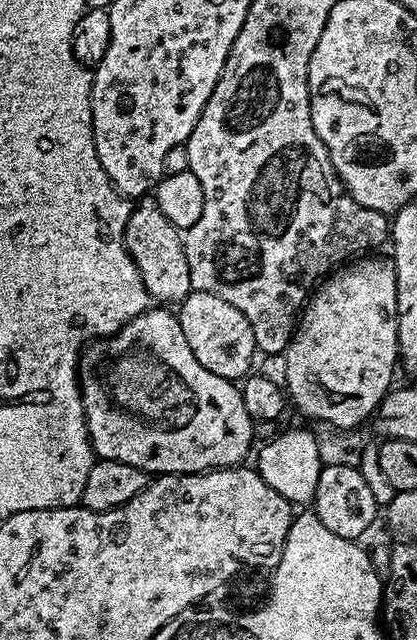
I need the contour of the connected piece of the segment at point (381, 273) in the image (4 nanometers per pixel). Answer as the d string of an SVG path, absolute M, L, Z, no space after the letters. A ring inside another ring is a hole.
M371 258L360 261L361 270L342 269L329 277L326 277L320 286L314 291L310 302L306 305L301 316L299 329L294 331L293 337L285 349L284 354L287 358L286 370L286 391L290 401L297 406L298 410L305 416L311 418L310 421L330 424L339 429L356 429L361 426L361 422L367 419L380 407L381 401L392 384L393 372L397 370L398 357L398 330L397 330L397 307L395 306L395 272L392 261L388 258Z

